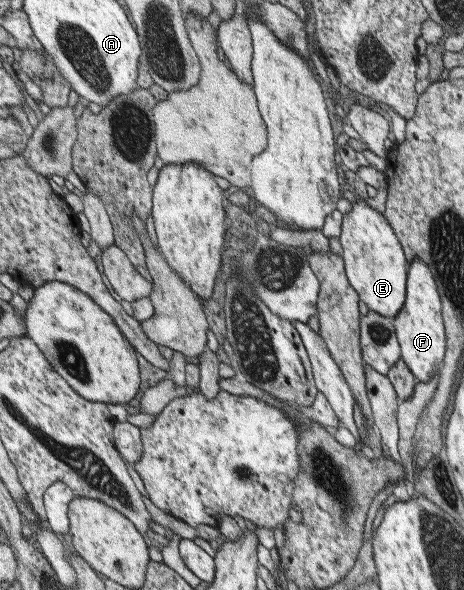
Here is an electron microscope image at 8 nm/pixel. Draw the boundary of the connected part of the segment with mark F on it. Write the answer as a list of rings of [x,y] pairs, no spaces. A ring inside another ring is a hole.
[[[419,260],[408,263],[403,307],[394,317],[394,332],[401,345],[401,361],[421,383],[438,376],[445,348],[445,322],[438,294],[439,280],[435,280],[429,268],[431,266],[425,266]]]

